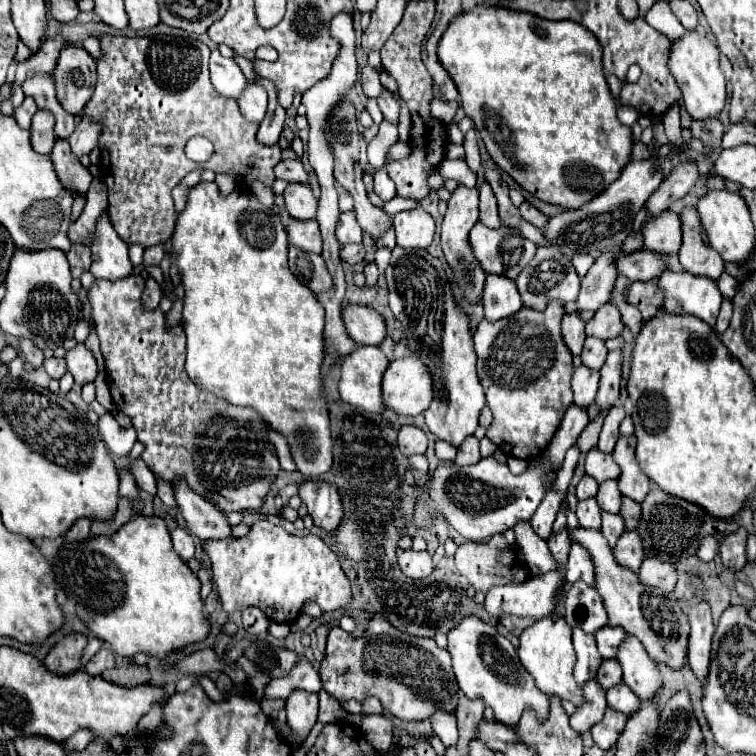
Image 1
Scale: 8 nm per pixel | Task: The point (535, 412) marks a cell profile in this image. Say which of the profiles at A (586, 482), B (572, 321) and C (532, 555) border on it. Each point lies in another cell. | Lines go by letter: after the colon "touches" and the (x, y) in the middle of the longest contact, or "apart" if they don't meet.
A: apart
B: touches (563, 339)
C: apart

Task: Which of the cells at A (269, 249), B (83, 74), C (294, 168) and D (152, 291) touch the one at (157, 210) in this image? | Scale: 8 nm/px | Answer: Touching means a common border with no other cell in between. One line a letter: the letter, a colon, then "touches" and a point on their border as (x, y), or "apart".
A: touches (173, 225)
B: touches (93, 85)
C: touches (274, 168)
D: apart

